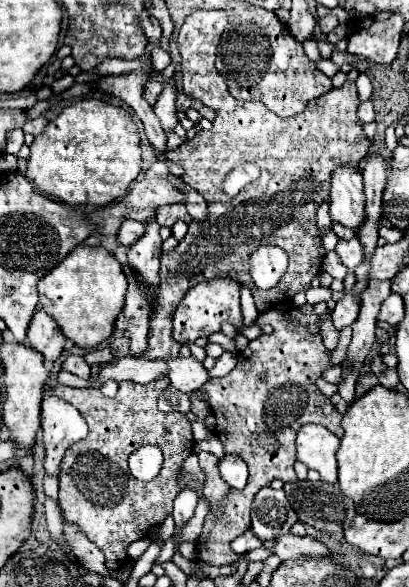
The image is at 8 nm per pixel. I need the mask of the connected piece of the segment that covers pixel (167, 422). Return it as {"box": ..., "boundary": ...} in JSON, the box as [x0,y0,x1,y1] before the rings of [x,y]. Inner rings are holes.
{"box":[55,377,193,569],"boundary":[[[160,377],[149,385],[137,385],[137,383],[121,383],[119,391],[113,399],[105,397],[99,389],[95,388],[74,388],[67,385],[55,385],[55,395],[73,407],[85,417],[89,425],[89,435],[69,447],[65,451],[63,463],[61,463],[61,475],[59,475],[59,503],[67,517],[67,523],[75,523],[83,529],[83,533],[103,551],[105,555],[105,567],[107,569],[121,569],[125,563],[125,549],[129,543],[143,539],[149,535],[149,531],[165,521],[167,515],[173,511],[173,501],[179,493],[179,469],[183,461],[193,453],[193,435],[191,425],[183,413],[161,413],[157,409],[157,399],[163,389],[169,387],[169,378]],[[143,445],[157,445],[163,455],[165,463],[161,473],[149,481],[137,481],[127,467],[127,457],[137,451]],[[111,539],[123,539],[123,547],[111,547]]]}

